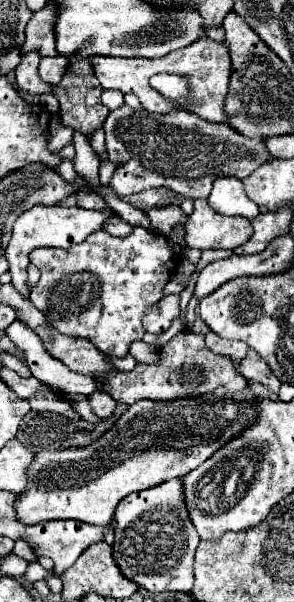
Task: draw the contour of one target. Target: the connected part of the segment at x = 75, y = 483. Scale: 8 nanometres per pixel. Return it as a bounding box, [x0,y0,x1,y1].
[16,389,254,525]

